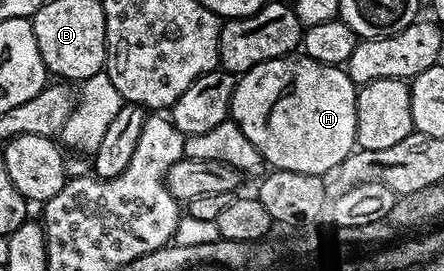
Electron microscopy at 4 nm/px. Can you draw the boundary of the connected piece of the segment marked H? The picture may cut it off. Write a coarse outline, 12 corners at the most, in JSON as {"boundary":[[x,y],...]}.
{"boundary":[[304,54],[237,77],[229,119],[271,169],[355,151],[358,88]]}

